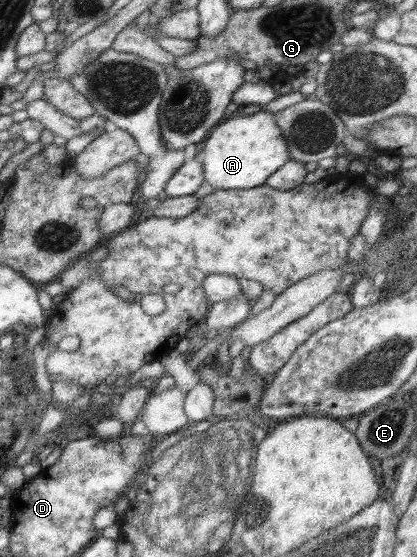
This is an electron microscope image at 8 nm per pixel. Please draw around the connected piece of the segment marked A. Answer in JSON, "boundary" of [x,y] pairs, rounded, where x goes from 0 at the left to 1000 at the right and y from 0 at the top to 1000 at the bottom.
{"boundary":[[[621,197],[583,208],[559,205],[511,226],[470,285],[439,291],[410,312],[391,334],[393,354],[458,352],[489,323],[516,341],[616,336],[635,330],[640,318],[693,285],[688,257],[655,214],[655,203]]]}

